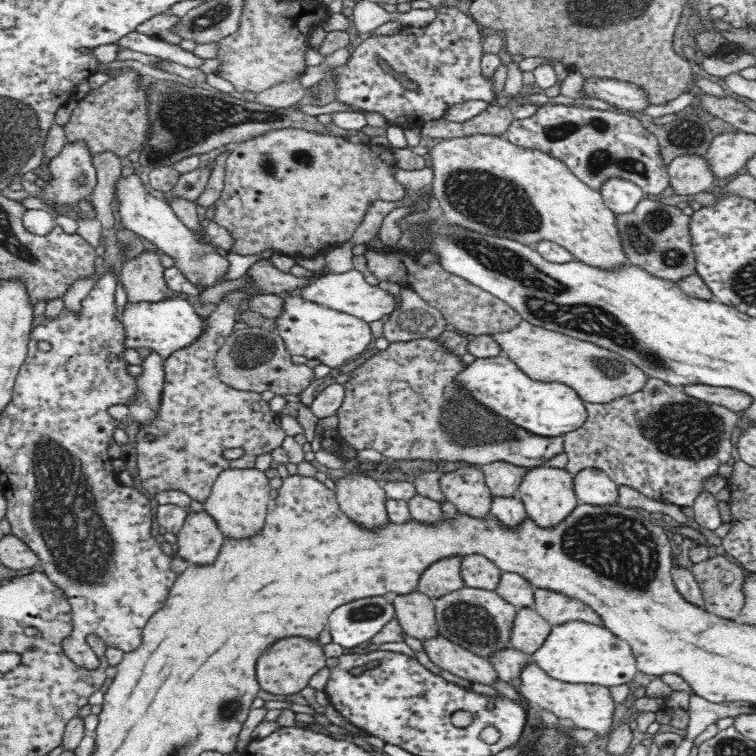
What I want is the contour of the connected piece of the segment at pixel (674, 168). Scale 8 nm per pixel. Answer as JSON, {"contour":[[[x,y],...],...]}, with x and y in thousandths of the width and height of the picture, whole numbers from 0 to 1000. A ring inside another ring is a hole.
{"contour":[[[902,204],[888,212],[882,224],[893,257],[910,259],[934,254],[939,246],[947,243],[944,241],[948,233],[931,204]]]}

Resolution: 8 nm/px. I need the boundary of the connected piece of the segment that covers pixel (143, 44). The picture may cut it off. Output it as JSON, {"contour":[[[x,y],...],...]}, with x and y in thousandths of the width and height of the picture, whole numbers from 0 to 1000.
{"contour":[[[180,41],[167,45],[156,52],[156,58],[187,69],[188,71],[200,71],[208,74],[217,81],[225,81],[246,89],[263,89],[267,85],[267,78],[257,73],[254,69],[242,66],[238,60],[220,57],[204,48],[183,44]]]}

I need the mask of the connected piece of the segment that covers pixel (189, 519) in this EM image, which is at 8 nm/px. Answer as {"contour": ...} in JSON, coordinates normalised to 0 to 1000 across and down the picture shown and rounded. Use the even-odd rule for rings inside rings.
{"contour":[[[271,673],[251,676],[234,706],[235,734],[254,747],[282,746],[296,712],[287,690]]]}

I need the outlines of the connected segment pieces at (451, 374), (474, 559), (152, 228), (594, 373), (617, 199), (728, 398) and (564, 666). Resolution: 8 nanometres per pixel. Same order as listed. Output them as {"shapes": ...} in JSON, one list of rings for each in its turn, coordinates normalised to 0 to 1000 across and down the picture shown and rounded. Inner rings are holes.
{"shapes":[[[[581,447],[515,452],[509,463],[492,470],[459,495],[462,500],[452,508],[455,529],[444,545],[448,577],[467,594],[492,594],[524,610],[614,610],[622,616],[663,610],[706,619],[747,598],[745,575],[717,578],[689,567],[643,541],[612,511],[607,511],[603,500],[616,487],[610,472],[591,463]]],[[[619,735],[610,741],[608,759],[616,776],[653,782],[663,754],[640,735]]],[[[180,229],[156,233],[151,243],[151,263],[156,271],[160,302],[198,317],[213,336],[228,339],[231,344],[231,353],[237,354],[258,377],[266,376],[269,381],[275,381],[288,376],[291,365],[302,354],[299,335],[294,335],[280,320],[265,319],[262,311],[233,287],[221,266],[212,265],[196,254],[197,246],[190,243]]],[[[693,422],[677,437],[652,442],[652,448],[663,458],[664,468],[681,479],[701,500],[714,505],[745,505],[755,511],[774,533],[806,533],[839,521],[849,516],[860,500],[845,484],[816,466],[706,431]]],[[[804,235],[792,250],[798,266],[813,284],[836,282],[844,267],[852,262],[852,254],[840,241],[828,235]]],[[[917,508],[913,511],[903,511],[899,515],[903,515],[903,520],[910,521],[910,524],[915,524],[939,534],[958,537],[962,542],[968,542],[971,545],[987,544],[997,530],[997,526],[995,526],[992,521],[987,521],[987,519],[974,516],[972,513]]],[[[757,821],[730,828],[717,854],[702,866],[725,894],[749,902],[808,909],[833,902],[844,886],[833,853],[804,831],[782,823]]]]}

